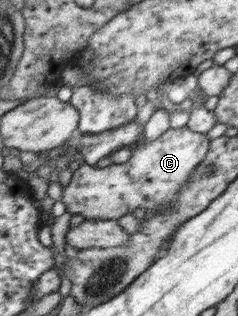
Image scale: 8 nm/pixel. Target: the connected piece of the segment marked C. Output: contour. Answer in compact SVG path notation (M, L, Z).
M186 126L168 128L158 139L134 147L130 157L122 164L95 168L84 164L72 173L70 183L62 189L61 201L70 214L80 214L85 220L117 220L136 207L145 209L146 215L164 211L177 200L190 175L208 153L211 141L202 133Z

